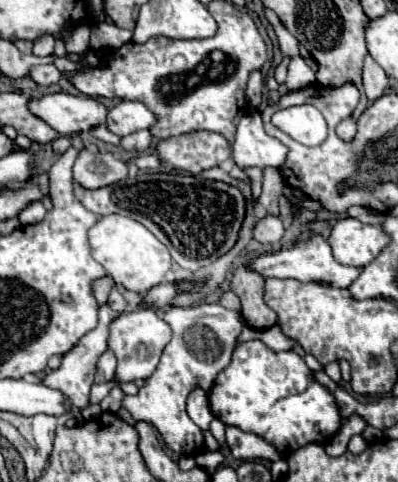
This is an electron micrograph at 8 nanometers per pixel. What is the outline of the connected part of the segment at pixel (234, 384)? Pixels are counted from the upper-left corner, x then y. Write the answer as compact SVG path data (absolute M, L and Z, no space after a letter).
M257 339L241 343L235 349L231 365L215 377L207 397L213 415L221 423L267 439L283 457L311 441L329 443L341 425L333 395L313 379L313 371L305 361L293 351L275 353Z

